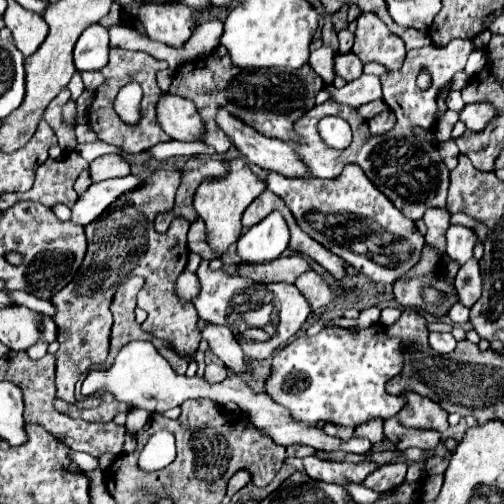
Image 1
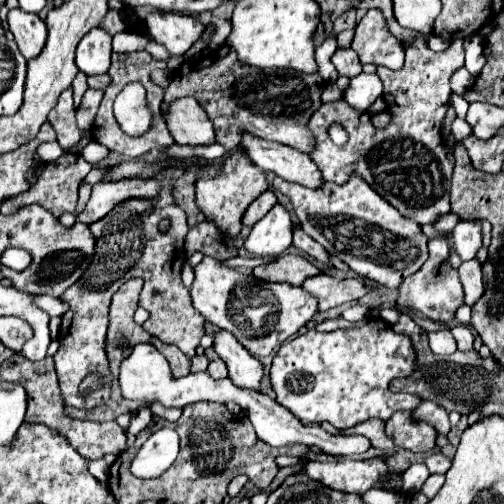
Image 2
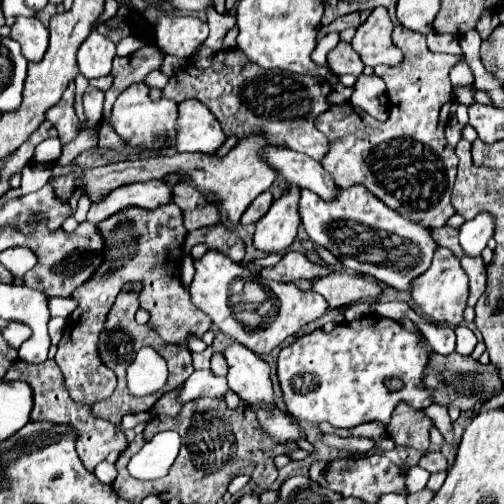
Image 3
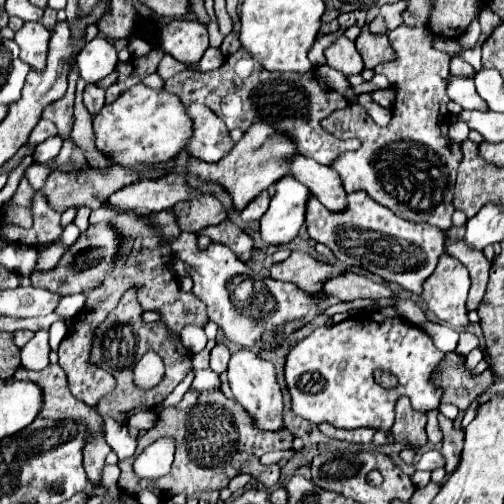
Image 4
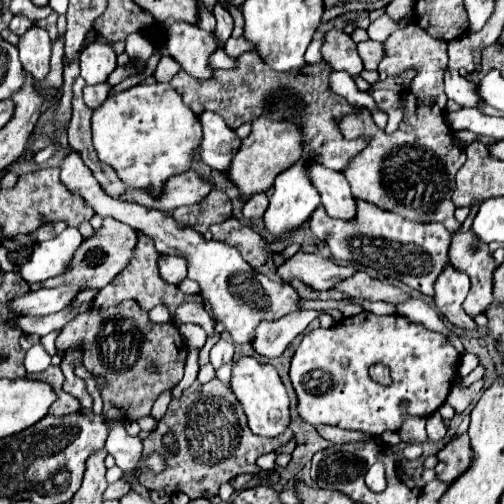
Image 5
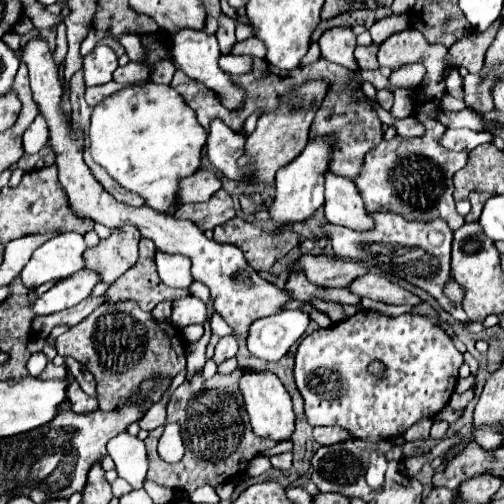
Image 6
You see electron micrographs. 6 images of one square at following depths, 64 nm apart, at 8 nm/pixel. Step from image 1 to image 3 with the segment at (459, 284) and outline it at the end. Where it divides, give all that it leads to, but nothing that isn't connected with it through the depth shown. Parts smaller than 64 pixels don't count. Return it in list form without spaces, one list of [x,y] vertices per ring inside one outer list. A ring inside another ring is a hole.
[[[464,256],[460,260],[468,280],[470,280],[470,296],[468,296],[468,306],[474,306],[478,302],[478,298],[484,294],[484,288],[486,288],[486,266],[482,262],[480,256],[476,258],[470,258],[470,256]]]

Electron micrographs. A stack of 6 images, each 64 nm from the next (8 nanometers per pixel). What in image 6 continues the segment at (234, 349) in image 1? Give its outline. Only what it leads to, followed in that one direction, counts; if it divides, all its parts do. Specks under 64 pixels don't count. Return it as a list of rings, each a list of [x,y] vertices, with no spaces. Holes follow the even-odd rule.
[[[244,368],[240,382],[238,382],[240,394],[244,398],[246,412],[250,416],[252,430],[256,436],[262,438],[272,438],[276,442],[288,440],[292,430],[294,430],[294,412],[292,412],[292,398],[278,380],[278,376],[270,370],[254,370],[254,368]]]

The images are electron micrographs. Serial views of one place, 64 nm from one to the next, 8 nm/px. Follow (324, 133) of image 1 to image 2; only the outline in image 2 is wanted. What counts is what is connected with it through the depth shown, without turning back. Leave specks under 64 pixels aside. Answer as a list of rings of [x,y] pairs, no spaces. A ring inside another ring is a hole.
[[[332,124],[328,126],[328,138],[336,144],[336,146],[342,146],[348,142],[348,132],[342,124]]]

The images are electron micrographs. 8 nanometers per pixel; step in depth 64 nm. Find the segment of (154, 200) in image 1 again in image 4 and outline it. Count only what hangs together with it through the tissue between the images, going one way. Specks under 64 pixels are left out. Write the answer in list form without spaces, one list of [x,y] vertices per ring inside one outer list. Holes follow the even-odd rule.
[[[174,210],[172,212],[154,212],[146,216],[136,216],[134,212],[120,214],[112,220],[112,228],[120,236],[120,246],[124,246],[124,256],[118,256],[114,260],[112,272],[104,278],[104,282],[88,292],[82,292],[86,296],[84,308],[76,314],[72,332],[66,334],[58,348],[58,364],[68,376],[68,388],[74,394],[74,398],[86,402],[88,406],[96,406],[98,400],[106,394],[110,394],[116,386],[114,376],[108,376],[102,368],[96,368],[90,362],[90,350],[92,350],[92,336],[94,328],[108,316],[110,310],[116,308],[120,296],[128,288],[138,288],[138,300],[144,310],[152,310],[160,314],[160,322],[168,326],[170,334],[180,334],[184,326],[196,324],[200,328],[206,326],[208,314],[206,306],[192,294],[182,292],[178,284],[178,276],[172,272],[172,260],[176,258],[172,252],[172,240],[176,234],[180,234],[180,226],[176,222]]]

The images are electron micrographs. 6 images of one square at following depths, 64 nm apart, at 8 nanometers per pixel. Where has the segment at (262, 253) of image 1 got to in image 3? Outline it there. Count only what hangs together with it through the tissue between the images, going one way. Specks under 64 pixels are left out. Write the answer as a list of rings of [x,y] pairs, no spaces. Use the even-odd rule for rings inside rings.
[[[292,184],[286,186],[284,196],[280,200],[274,200],[268,214],[258,220],[252,238],[252,244],[258,250],[268,254],[280,254],[296,240],[296,232],[300,224],[300,216],[296,208],[298,198],[300,198],[300,188]]]

